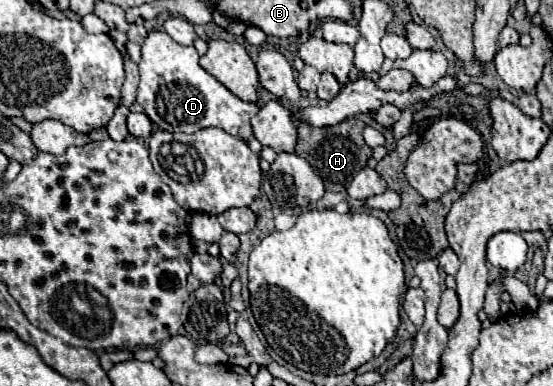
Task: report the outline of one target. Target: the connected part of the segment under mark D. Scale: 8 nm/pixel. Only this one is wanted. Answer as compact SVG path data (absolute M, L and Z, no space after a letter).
M152 31L142 45L138 103L144 107L152 123L164 131L194 133L204 127L220 127L226 133L240 137L242 141L252 139L250 119L256 115L258 105L246 103L230 93L220 81L198 65L198 51L190 45L178 45L168 33Z

